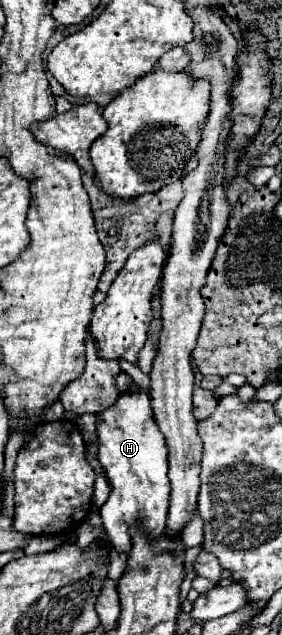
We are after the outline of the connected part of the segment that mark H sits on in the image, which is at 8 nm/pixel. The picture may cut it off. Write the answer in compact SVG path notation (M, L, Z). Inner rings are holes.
M134 385L122 393L116 403L100 411L96 421L98 435L98 461L104 467L110 483L110 495L100 509L104 531L118 551L130 549L128 529L132 523L140 523L142 531L150 537L162 535L168 515L170 481L168 478L168 449L162 431L154 423L154 411L150 407L148 389Z

